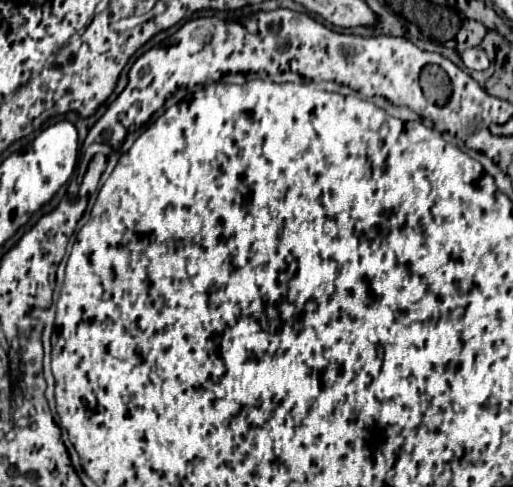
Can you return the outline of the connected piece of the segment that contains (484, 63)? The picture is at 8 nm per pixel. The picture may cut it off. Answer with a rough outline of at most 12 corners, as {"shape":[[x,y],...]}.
{"shape":[[465,49],[461,61],[467,69],[485,71],[489,59],[483,49]]}

